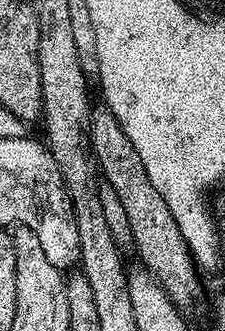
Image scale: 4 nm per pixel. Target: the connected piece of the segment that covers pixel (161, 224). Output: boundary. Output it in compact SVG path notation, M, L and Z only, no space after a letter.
M98 104L90 112L90 143L94 149L94 161L97 162L101 177L113 189L120 199L121 205L131 225L132 246L138 249L141 265L164 288L170 299L179 308L187 308L202 294L200 271L194 265L194 258L184 244L184 236L180 236L180 228L176 228L176 220L172 212L168 212L168 204L164 204L164 196L156 192L152 180L148 180L148 172L144 172L144 164L132 148L132 140L120 128L116 116L104 104Z

